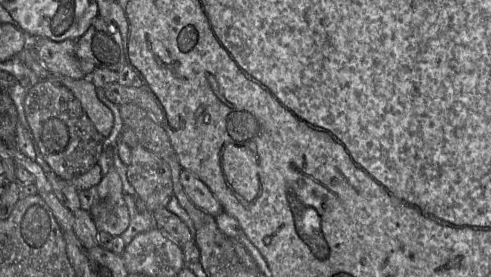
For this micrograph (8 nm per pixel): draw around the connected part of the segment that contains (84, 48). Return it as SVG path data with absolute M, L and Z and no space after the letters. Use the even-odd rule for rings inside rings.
M99 16L75 42L77 58L90 61L97 68L117 72L128 63L120 31L113 23Z

